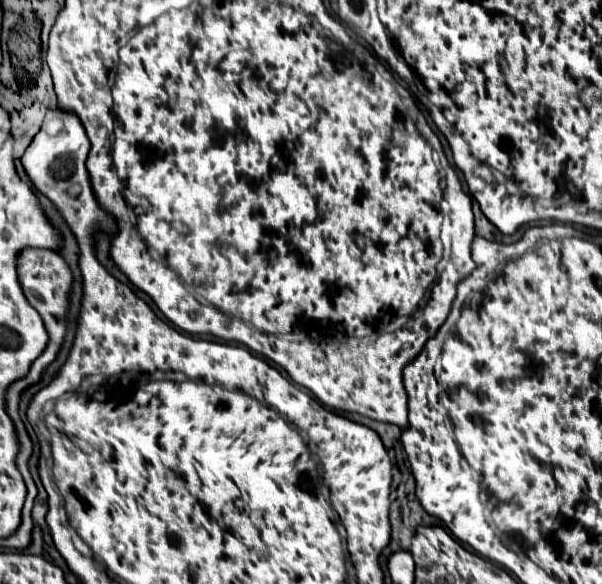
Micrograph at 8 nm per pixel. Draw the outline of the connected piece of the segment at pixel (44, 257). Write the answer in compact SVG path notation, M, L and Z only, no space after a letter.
M23 248L17 256L17 274L21 278L21 288L25 292L25 298L33 308L41 314L45 330L49 334L47 348L59 350L63 334L65 334L65 312L67 312L67 294L71 288L71 272L63 258L57 252L49 252L43 248Z

